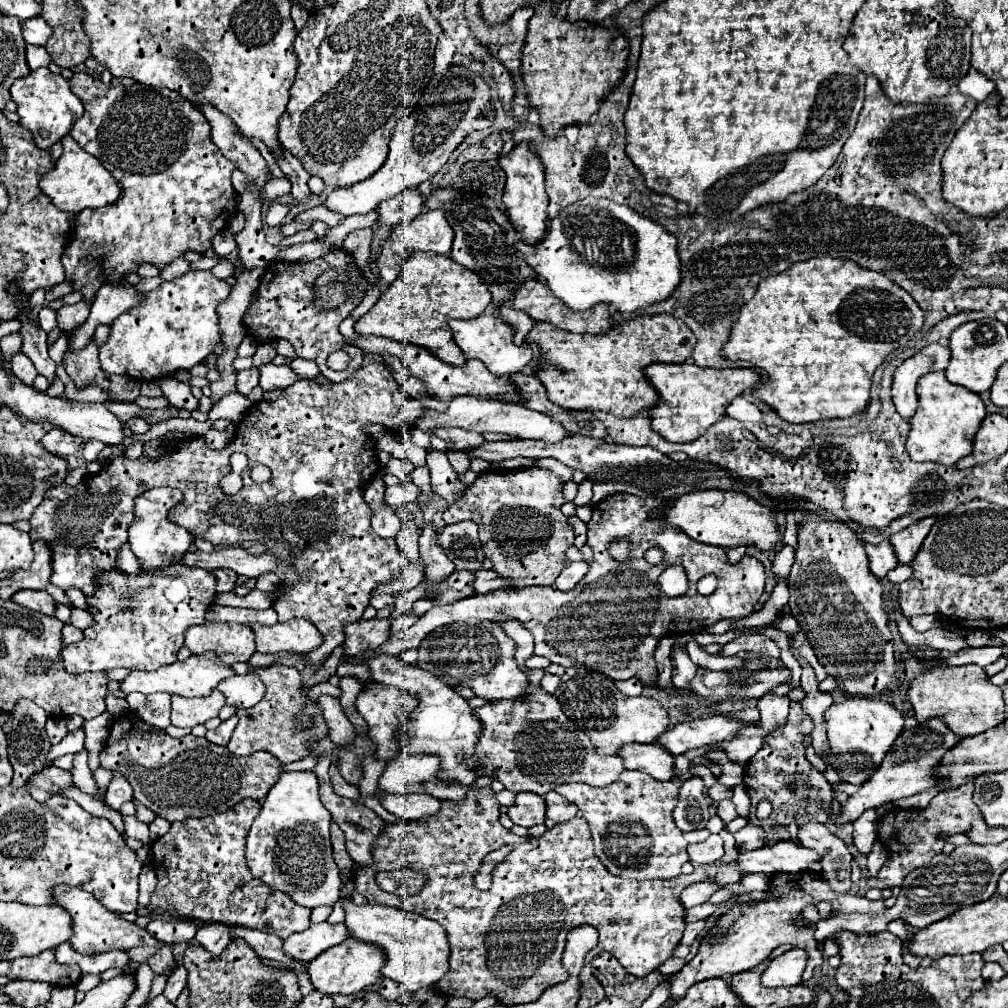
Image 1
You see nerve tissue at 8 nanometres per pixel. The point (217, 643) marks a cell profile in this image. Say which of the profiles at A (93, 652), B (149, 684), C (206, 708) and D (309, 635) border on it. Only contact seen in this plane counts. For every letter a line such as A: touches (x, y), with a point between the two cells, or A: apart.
A: touches (188, 628)
B: touches (215, 654)
C: apart
D: touches (255, 637)

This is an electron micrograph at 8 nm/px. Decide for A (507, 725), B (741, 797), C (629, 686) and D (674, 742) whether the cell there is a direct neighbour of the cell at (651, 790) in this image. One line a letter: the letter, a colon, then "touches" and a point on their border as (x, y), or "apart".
A: touches (588, 783)
B: apart
C: apart
D: apart

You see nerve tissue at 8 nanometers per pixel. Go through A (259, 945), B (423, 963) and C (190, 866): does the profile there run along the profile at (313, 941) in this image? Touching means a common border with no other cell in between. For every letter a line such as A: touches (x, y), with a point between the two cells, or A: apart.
A: touches (289, 957)
B: touches (345, 930)
C: touches (297, 931)

